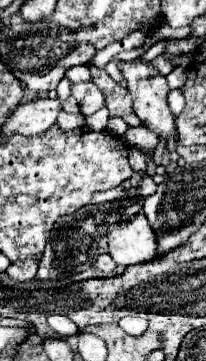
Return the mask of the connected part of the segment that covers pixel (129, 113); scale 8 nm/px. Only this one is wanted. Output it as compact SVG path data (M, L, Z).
M91 66L91 76L93 76L93 82L97 84L97 88L101 88L101 92L103 92L105 100L107 100L107 110L109 110L111 116L123 118L129 128L143 126L143 122L137 118L137 114L131 108L127 88L113 82L113 78L109 78L109 74L105 70L95 68L95 66Z

